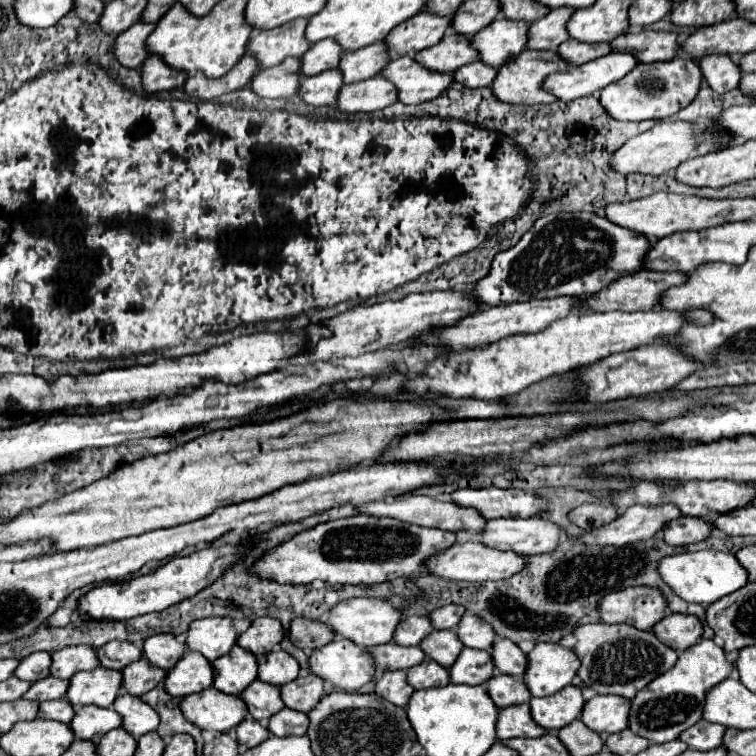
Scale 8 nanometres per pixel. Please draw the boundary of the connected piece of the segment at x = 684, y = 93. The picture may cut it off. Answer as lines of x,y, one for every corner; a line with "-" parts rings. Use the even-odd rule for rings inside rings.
678,55
670,61
658,63
638,63
626,77
614,81
598,93
600,105
606,113
618,121
646,121
646,119
664,119
686,105
690,105
698,93
702,81
700,67
694,59

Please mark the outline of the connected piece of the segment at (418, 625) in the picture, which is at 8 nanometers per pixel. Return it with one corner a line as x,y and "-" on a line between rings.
408,617
402,619
394,631
394,643
396,645
418,645
428,633
432,633
432,625
426,617

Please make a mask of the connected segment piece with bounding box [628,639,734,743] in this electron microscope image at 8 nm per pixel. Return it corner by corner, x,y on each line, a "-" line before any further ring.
698,641
696,645
684,649
678,653
678,661
674,667
670,667
666,673
650,681
648,687
644,687
636,697
632,699
630,717
628,717
628,729
650,743
666,743
676,739
684,729
692,727
702,719
704,709
704,695
724,681
732,673
734,665
726,661
724,651
716,641

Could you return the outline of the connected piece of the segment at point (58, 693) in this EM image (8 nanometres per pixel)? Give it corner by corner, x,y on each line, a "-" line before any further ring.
46,677
30,685
30,689
24,693
24,699
30,701
50,701
64,697
64,689
68,689
68,681
60,681
56,677

